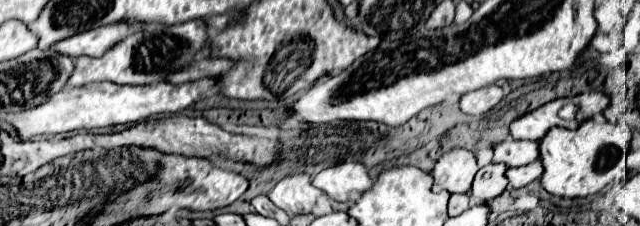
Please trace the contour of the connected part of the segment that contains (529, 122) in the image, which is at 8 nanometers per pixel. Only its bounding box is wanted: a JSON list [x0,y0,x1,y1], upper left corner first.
[509,99,589,141]

